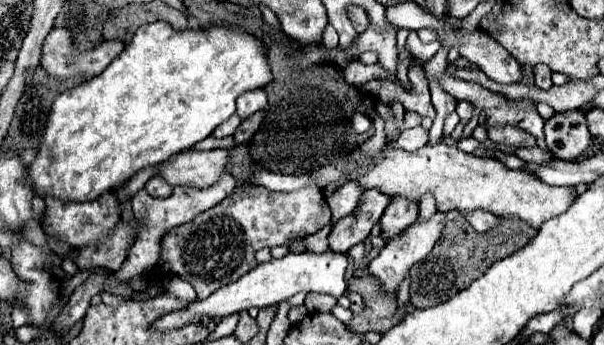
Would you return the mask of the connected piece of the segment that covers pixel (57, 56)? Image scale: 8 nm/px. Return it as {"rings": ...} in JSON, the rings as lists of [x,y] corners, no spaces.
{"rings":[[[51,29],[41,49],[41,67],[53,77],[73,77],[73,75],[99,75],[121,51],[121,41],[103,41],[87,53],[73,49],[67,29]]]}

